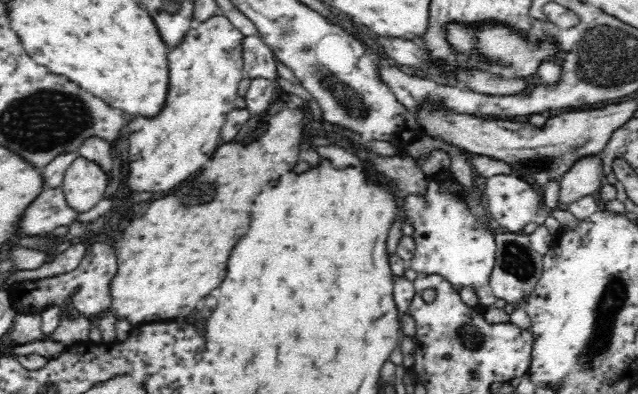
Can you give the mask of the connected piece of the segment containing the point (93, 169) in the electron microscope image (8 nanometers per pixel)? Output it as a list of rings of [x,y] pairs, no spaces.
[[[81,156],[75,158],[65,170],[61,185],[67,205],[79,214],[95,207],[107,189],[106,173],[95,161]]]

